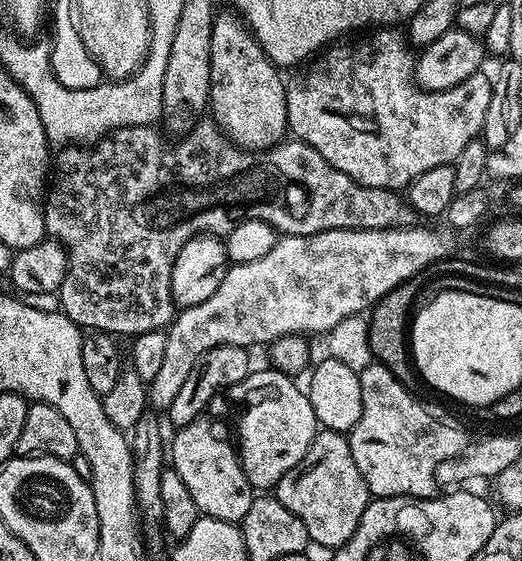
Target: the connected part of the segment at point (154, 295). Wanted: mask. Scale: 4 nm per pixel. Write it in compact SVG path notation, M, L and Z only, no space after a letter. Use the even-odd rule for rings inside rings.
M210 117L200 118L194 122L190 130L180 134L179 139L170 147L159 136L158 126L150 127L122 127L109 132L102 139L90 145L63 145L58 148L59 156L53 159L53 174L49 179L49 190L45 195L43 216L47 226L47 235L58 239L67 248L67 272L65 281L61 281L59 290L59 306L63 314L68 315L80 329L94 329L106 331L108 335L116 337L134 337L150 331L162 331L171 325L172 319L177 314L177 308L171 296L171 274L173 273L173 261L177 253L181 253L181 245L185 245L194 235L209 234L216 237L226 237L242 219L260 219L269 226L274 227L276 232L283 235L312 235L329 229L349 229L350 231L368 231L369 229L389 229L390 227L414 227L417 223L417 212L412 209L402 194L394 191L386 191L380 187L366 187L353 177L341 173L341 169L333 169L317 149L310 147L308 143L291 137L286 141L280 141L273 147L266 149L248 149L235 144L225 134L214 119Z

